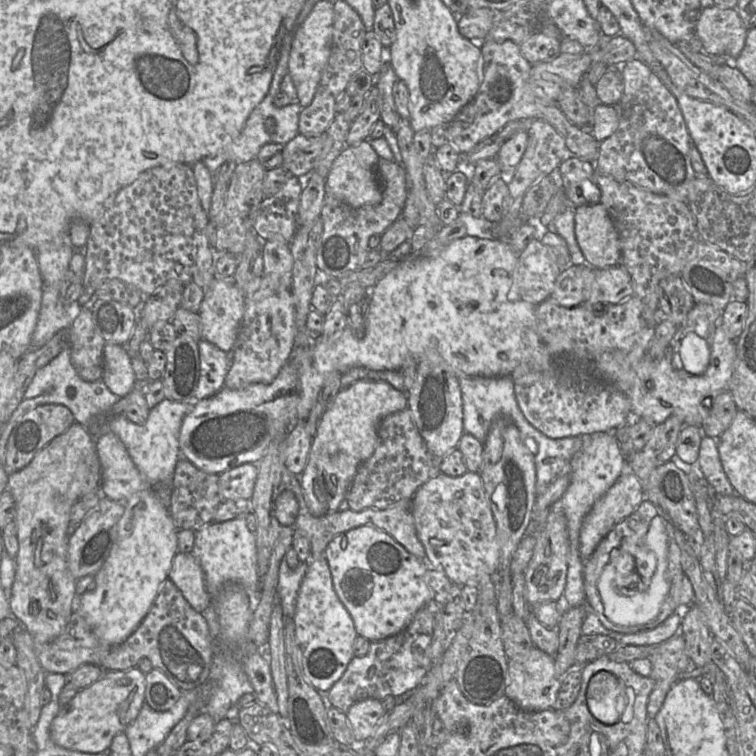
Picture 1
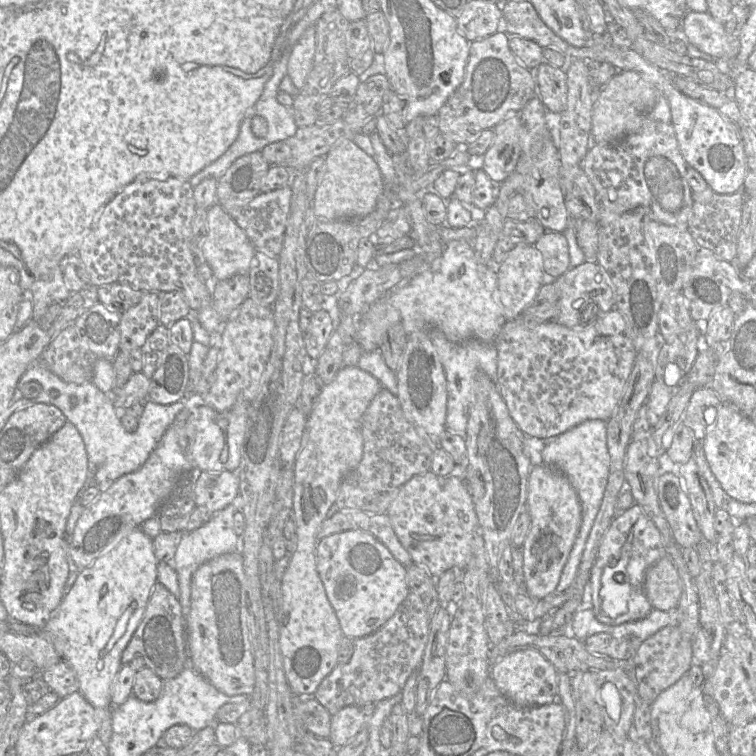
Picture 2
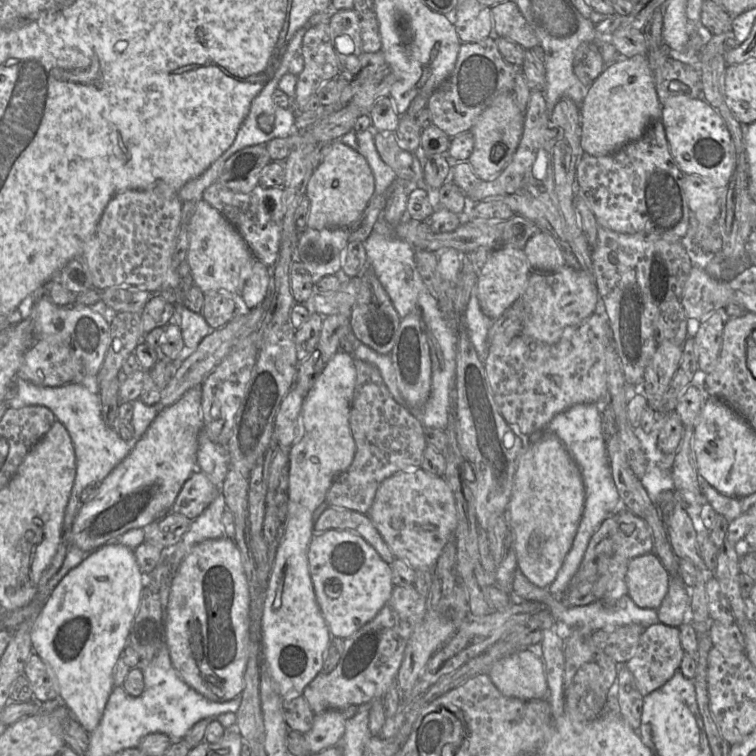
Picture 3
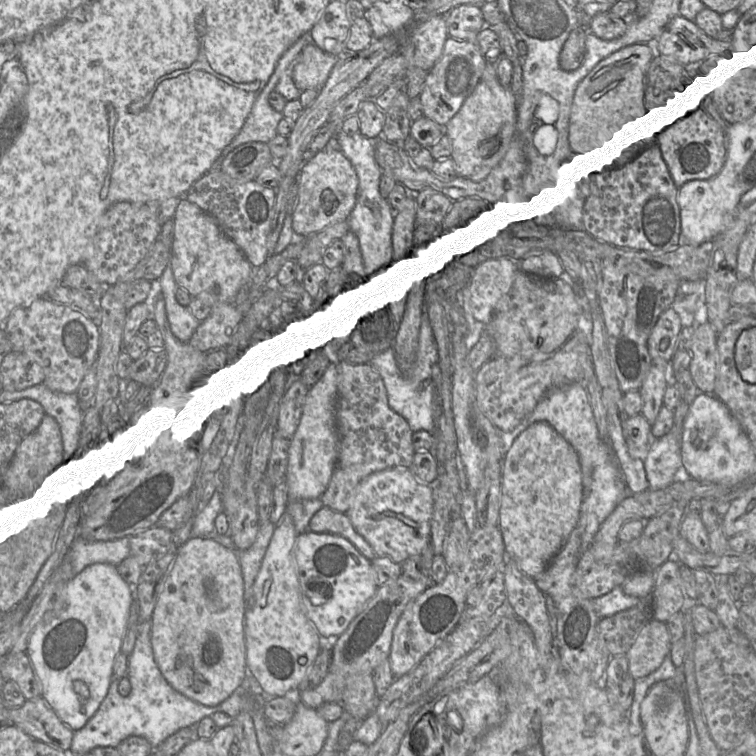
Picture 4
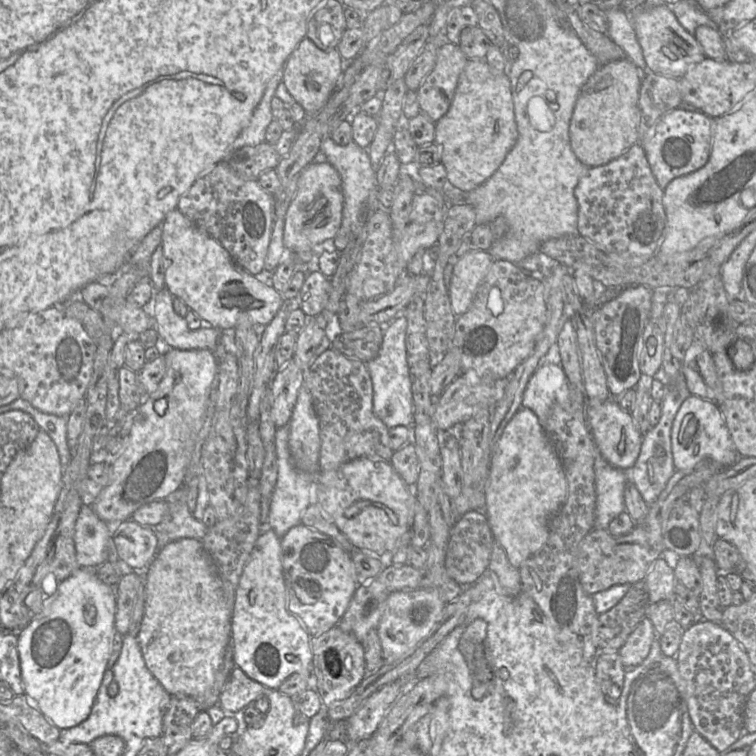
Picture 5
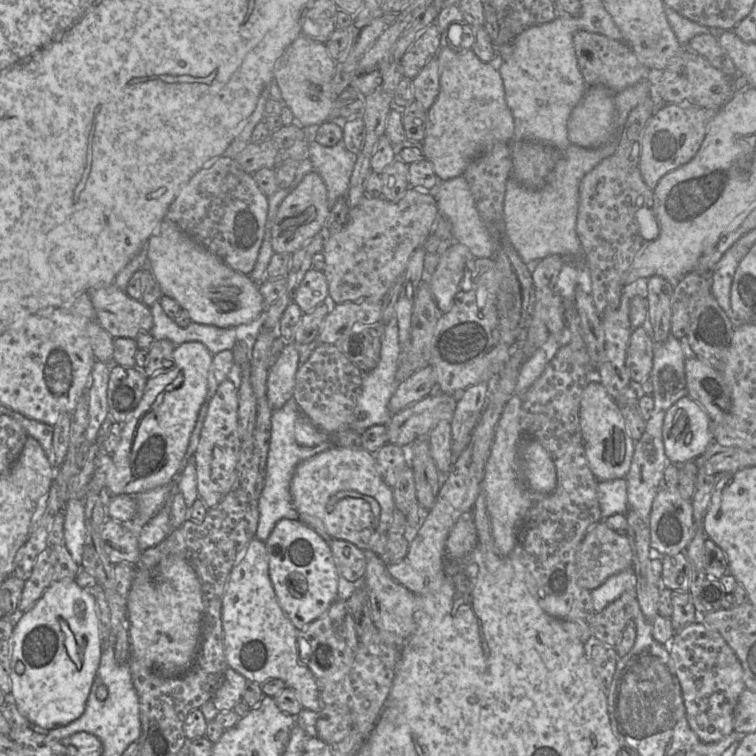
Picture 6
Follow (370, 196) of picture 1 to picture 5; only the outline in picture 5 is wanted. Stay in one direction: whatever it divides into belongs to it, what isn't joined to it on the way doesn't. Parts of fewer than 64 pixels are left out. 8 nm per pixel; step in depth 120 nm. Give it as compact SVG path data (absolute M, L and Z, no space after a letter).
M327 161L307 165L298 176L296 194L285 214L285 247L300 251L331 246L330 242L341 227L343 203L342 180L338 171Z

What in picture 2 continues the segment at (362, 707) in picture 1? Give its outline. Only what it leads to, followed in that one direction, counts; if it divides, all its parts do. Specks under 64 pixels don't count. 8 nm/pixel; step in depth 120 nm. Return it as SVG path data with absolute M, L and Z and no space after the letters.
M346 706L332 715L329 740L336 747L341 747L366 727L365 725L366 716L359 706Z

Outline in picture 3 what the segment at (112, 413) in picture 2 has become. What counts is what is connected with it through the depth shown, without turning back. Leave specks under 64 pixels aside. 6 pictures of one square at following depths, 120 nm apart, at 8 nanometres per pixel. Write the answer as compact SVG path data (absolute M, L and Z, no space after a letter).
M17 377L11 381L11 387L7 394L7 406L9 408L23 408L31 405L45 406L53 412L56 420L65 426L71 437L76 457L76 475L65 509L63 523L65 539L69 542L74 519L82 505L80 497L83 489L93 482L104 480L133 450L160 412L156 406L146 405L139 399L130 403L133 405L131 422L134 427L134 435L130 440L125 441L104 421L99 392L92 390L88 384L70 383L60 387L43 387L36 386Z

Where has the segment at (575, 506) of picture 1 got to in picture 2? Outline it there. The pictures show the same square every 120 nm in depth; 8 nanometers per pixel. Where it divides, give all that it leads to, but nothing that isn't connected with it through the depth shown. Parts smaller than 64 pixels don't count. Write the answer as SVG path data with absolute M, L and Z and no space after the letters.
M586 420L557 436L544 439L543 463L562 473L575 489L581 504L581 524L555 592L570 587L577 575L585 543L600 509L609 475L610 456L607 450L606 422Z

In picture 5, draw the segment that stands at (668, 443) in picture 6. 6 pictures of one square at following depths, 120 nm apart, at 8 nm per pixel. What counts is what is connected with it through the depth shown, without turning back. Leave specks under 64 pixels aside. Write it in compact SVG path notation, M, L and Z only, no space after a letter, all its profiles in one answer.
M693 394L683 401L674 418L671 444L676 470L693 469L701 463L719 464L724 469L734 465L740 458L719 406Z

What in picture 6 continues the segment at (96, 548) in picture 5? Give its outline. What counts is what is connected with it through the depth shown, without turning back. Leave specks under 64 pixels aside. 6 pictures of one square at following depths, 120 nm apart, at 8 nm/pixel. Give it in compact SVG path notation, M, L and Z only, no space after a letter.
M69 499L65 507L64 538L72 559L79 565L82 563L86 534L83 500Z

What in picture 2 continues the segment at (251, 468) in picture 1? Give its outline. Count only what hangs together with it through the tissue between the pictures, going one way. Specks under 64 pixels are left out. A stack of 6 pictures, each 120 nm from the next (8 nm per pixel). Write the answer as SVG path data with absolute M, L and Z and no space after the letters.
M197 472L194 478L194 498L197 507L218 512L239 496L239 479L235 472Z

